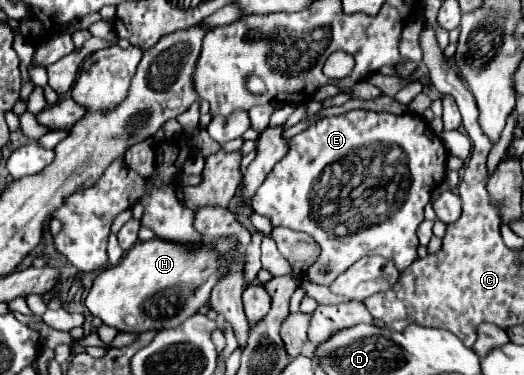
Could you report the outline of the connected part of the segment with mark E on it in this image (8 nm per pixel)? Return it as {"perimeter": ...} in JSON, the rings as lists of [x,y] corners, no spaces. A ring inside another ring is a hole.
{"perimeter":[[[351,110],[347,114],[341,114],[341,116],[335,116],[335,118],[323,118],[319,120],[317,124],[313,124],[311,128],[307,128],[305,132],[297,134],[295,138],[291,138],[291,152],[287,152],[287,156],[283,160],[279,160],[275,164],[275,168],[267,174],[265,182],[257,188],[255,196],[251,198],[251,206],[257,214],[261,216],[267,216],[271,220],[273,226],[287,226],[295,232],[305,232],[309,234],[321,248],[321,254],[317,258],[317,268],[315,264],[311,264],[303,278],[313,282],[313,284],[323,284],[323,286],[331,286],[333,280],[343,274],[347,268],[351,268],[357,260],[365,258],[365,256],[381,256],[381,258],[387,258],[387,260],[393,260],[393,264],[399,268],[399,270],[405,270],[415,258],[417,258],[417,246],[419,246],[419,240],[417,240],[417,226],[423,222],[423,208],[425,204],[429,202],[429,196],[433,192],[433,188],[437,188],[445,176],[445,160],[447,160],[447,150],[443,146],[443,142],[433,134],[433,130],[429,128],[429,124],[417,116],[417,114],[401,114],[401,116],[395,116],[395,114],[385,114],[385,112],[367,112],[367,110]],[[319,266],[329,266],[329,274],[319,274]]]}

